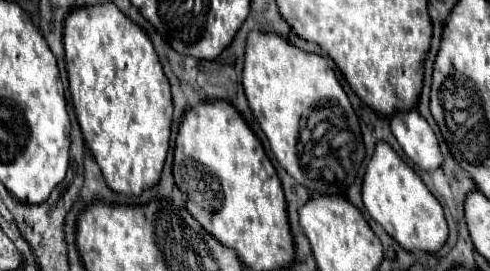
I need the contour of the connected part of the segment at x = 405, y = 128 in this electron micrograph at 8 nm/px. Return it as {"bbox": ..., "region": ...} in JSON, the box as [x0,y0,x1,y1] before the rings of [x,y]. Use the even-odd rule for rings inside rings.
{"bbox":[391,109,443,171],"region":[[[417,109],[395,113],[391,117],[391,131],[397,137],[405,155],[423,171],[435,171],[443,163],[439,141],[429,123]]]}

